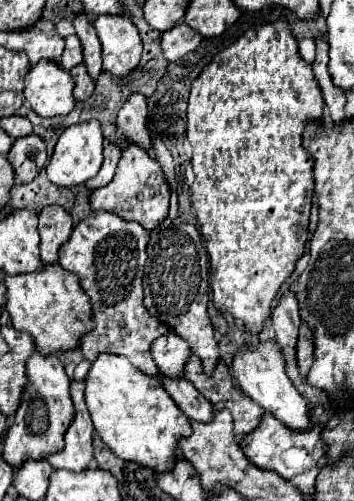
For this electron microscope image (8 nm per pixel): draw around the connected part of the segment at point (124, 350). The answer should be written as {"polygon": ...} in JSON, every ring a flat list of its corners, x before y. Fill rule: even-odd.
{"polygon":[[95,212,81,220,73,230,69,244,59,250,59,264,77,274,83,290,93,304,95,330,83,336,81,352,93,362,99,354,109,352,125,356,147,376,157,376,159,368,151,356,155,338,165,336,169,328,155,320,143,306,143,270,147,262,149,232,139,222,127,222,109,212]]}

